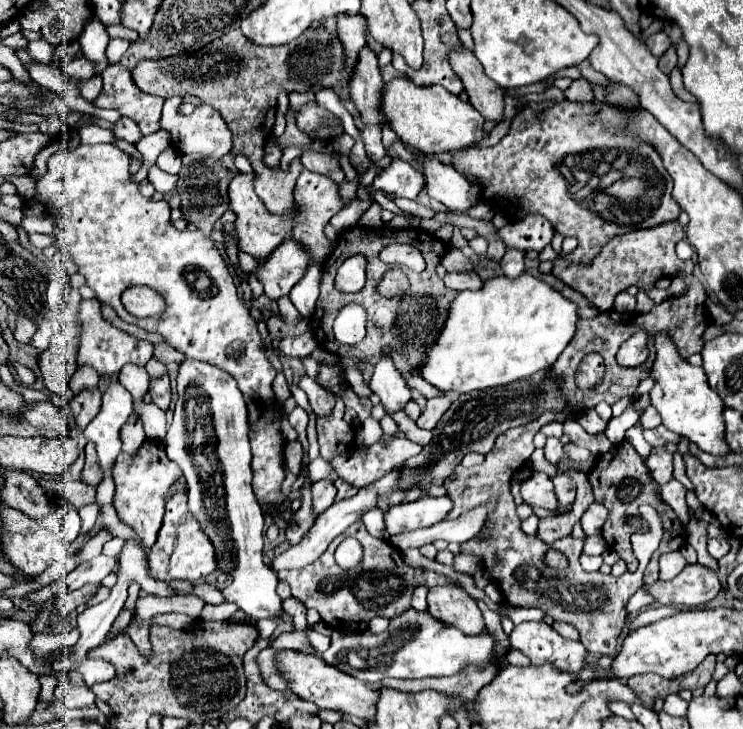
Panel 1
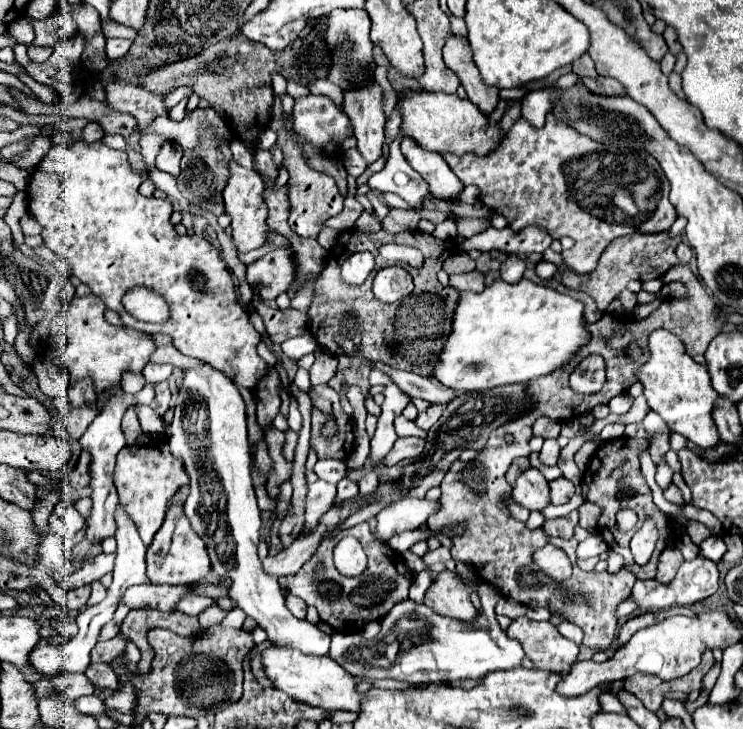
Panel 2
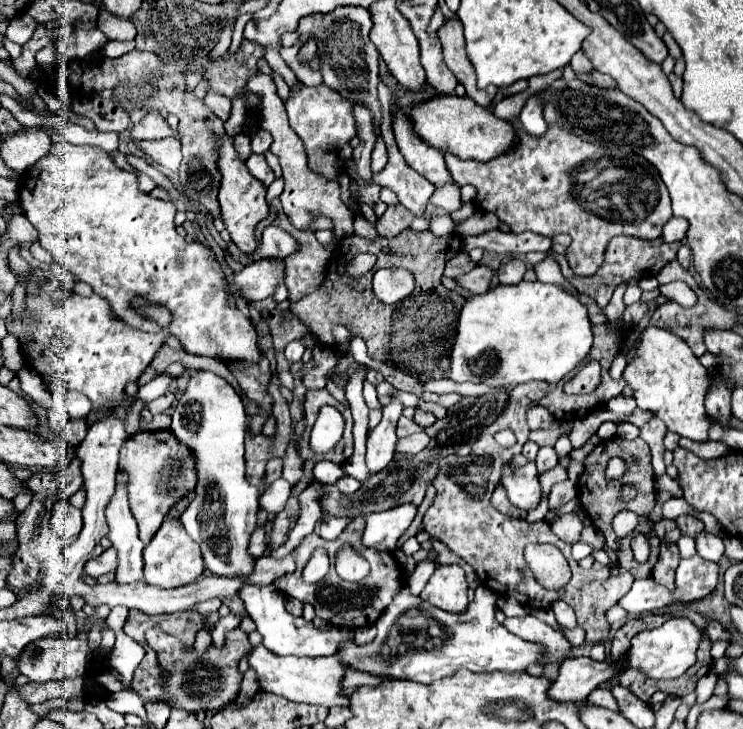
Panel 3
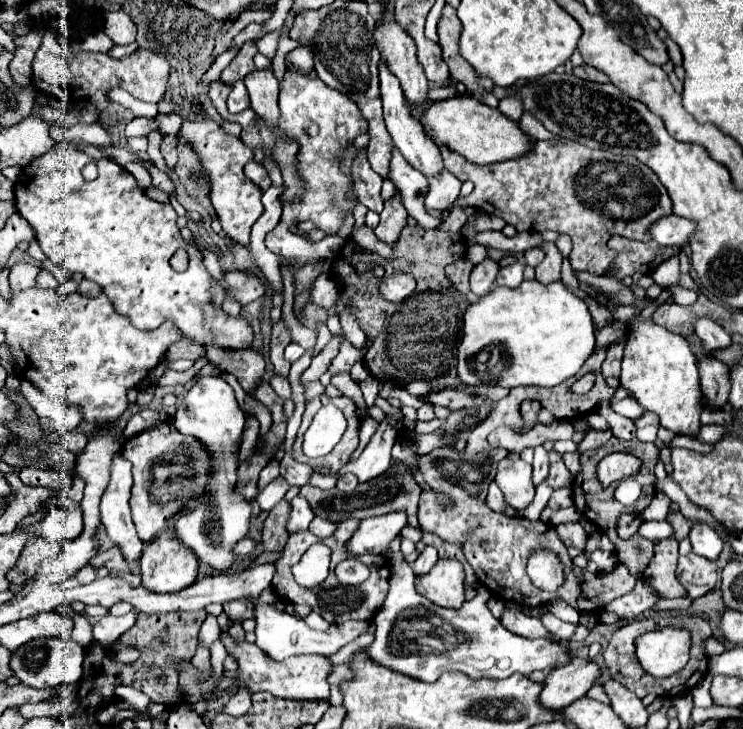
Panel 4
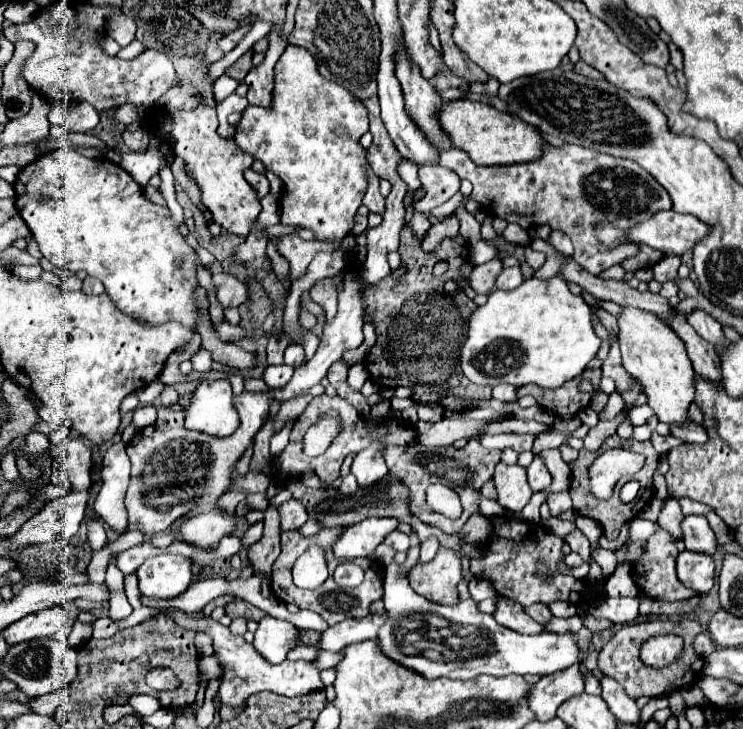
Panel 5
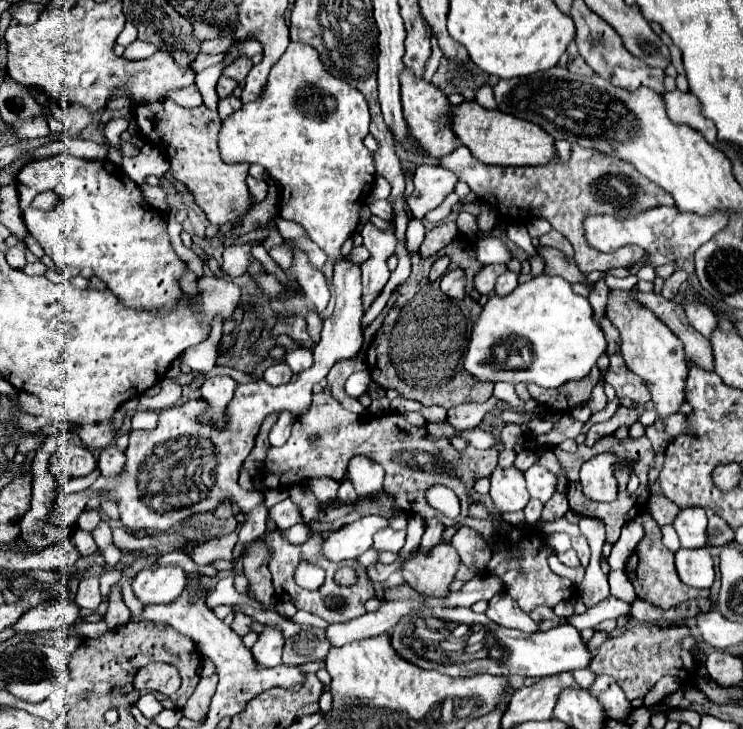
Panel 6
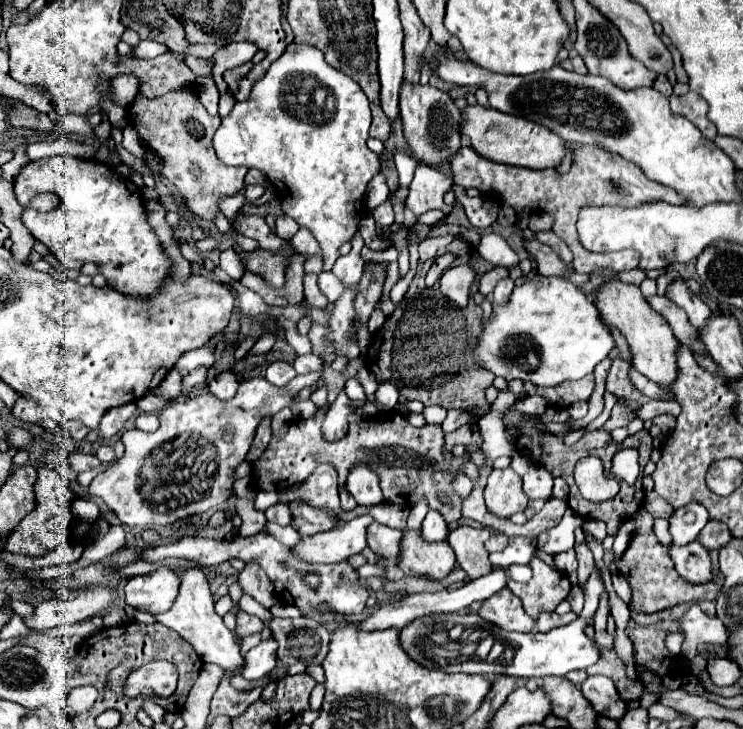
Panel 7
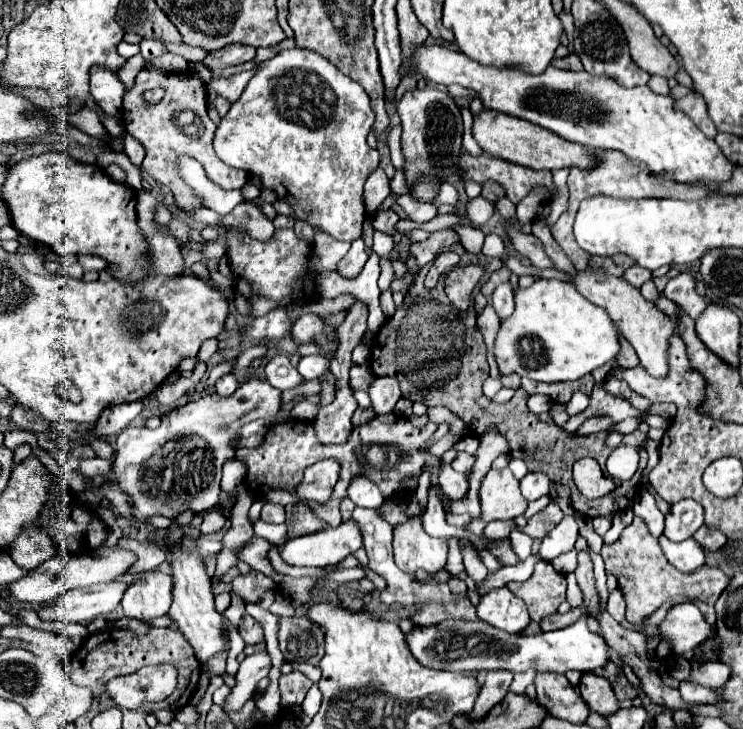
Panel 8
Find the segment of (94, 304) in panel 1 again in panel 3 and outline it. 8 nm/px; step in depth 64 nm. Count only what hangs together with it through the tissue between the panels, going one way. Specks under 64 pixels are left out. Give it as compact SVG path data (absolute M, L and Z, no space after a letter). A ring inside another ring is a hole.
M72 294L60 306L54 306L50 298L26 298L24 314L20 318L8 316L6 328L18 336L26 352L26 364L32 366L50 384L52 392L56 392L58 388L78 390L92 400L92 406L102 406L106 402L120 402L126 396L124 392L126 382L140 378L140 374L152 362L154 354L158 352L158 348L164 344L164 338L168 336L166 328L162 332L148 334L128 326L122 320L112 320L110 314L112 314L110 304L104 302L104 298L98 294L92 294L88 298ZM24 316L32 316L34 320L30 324L24 324L22 322Z

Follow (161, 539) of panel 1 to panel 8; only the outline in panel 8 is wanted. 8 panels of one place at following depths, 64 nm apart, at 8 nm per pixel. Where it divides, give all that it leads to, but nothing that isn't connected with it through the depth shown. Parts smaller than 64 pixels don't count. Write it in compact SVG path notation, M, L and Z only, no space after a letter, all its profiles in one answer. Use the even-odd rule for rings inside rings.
M144 572L134 580L122 598L122 610L126 618L146 620L168 614L172 604L172 576L164 572Z

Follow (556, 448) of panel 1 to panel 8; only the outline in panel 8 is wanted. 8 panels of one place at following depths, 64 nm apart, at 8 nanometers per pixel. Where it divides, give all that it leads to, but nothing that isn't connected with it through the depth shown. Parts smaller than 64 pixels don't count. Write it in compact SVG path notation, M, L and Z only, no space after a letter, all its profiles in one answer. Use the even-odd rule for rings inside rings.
M528 472L522 480L520 480L520 488L522 488L522 496L532 502L532 500L538 500L540 496L546 496L550 494L550 486L552 486L552 480L542 474L542 472Z

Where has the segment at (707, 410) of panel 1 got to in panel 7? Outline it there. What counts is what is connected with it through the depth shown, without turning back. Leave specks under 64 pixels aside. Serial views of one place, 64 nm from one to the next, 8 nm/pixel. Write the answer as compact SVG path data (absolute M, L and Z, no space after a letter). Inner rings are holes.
M614 280L610 284L602 284L596 292L594 292L594 304L600 310L600 316L606 324L616 326L630 348L630 364L644 374L646 378L650 378L652 382L660 384L664 388L664 396L660 400L674 400L674 394L670 392L670 384L678 378L678 364L676 364L676 350L680 346L680 342L676 340L676 336L672 334L670 324L656 314L646 298L642 296L640 288L634 284L626 284L620 280Z

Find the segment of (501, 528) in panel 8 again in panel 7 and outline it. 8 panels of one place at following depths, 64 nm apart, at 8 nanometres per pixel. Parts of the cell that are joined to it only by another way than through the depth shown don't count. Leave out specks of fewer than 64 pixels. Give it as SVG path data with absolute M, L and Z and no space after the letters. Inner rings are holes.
M458 526L456 530L450 532L448 544L456 552L460 568L466 570L470 578L480 578L492 572L490 560L488 556L484 556L484 540L496 534L498 532L492 528L472 528L472 526Z

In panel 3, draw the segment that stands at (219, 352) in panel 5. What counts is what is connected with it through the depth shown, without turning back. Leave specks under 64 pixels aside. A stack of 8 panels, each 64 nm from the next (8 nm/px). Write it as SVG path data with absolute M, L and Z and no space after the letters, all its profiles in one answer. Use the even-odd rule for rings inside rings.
M260 358L258 364L246 364L246 362L232 362L226 364L228 370L236 376L238 384L242 386L242 390L246 392L246 396L262 408L260 414L250 418L250 430L256 434L262 432L264 422L268 420L268 416L272 414L272 396L268 394L268 384L272 380L272 368L268 358Z

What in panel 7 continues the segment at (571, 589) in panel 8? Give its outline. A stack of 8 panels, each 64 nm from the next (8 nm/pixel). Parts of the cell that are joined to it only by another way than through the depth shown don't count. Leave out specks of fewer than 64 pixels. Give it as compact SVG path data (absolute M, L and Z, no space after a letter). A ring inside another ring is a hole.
M572 586L570 594L568 594L568 602L572 604L572 610L574 610L576 614L580 614L580 610L582 610L584 602L582 602L582 590L580 590L578 586Z

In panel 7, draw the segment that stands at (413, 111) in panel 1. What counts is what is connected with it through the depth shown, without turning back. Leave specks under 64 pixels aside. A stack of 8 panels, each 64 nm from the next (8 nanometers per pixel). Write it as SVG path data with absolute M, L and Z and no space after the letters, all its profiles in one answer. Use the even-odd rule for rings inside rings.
M480 104L466 106L462 110L460 128L462 128L462 136L468 138L472 150L476 154L480 154L482 158L486 158L490 162L498 162L498 164L524 166L524 168L532 168L532 170L558 168L566 154L566 142L552 130L546 130L544 126L530 122L526 118L500 114L492 108L484 108Z

